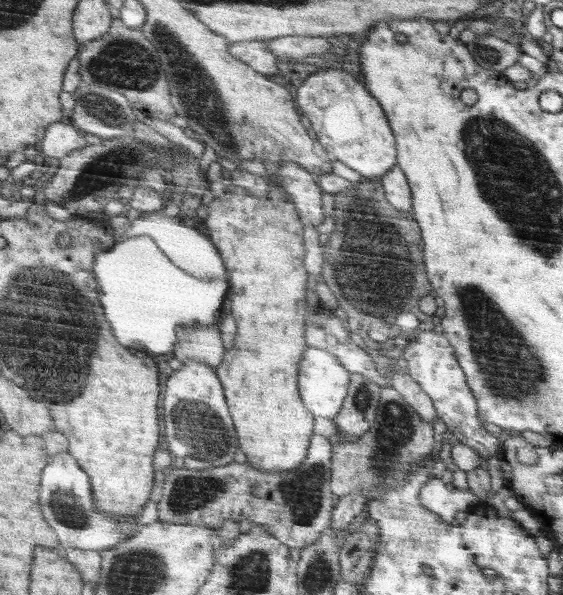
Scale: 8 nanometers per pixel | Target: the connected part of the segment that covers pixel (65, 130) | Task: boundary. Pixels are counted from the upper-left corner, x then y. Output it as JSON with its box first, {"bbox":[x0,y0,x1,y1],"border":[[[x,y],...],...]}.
{"bbox":[39,121,90,158],"border":[[[60,121],[48,127],[46,138],[40,144],[39,149],[44,155],[60,158],[88,145],[90,144],[86,142],[82,131],[73,123]]]}

